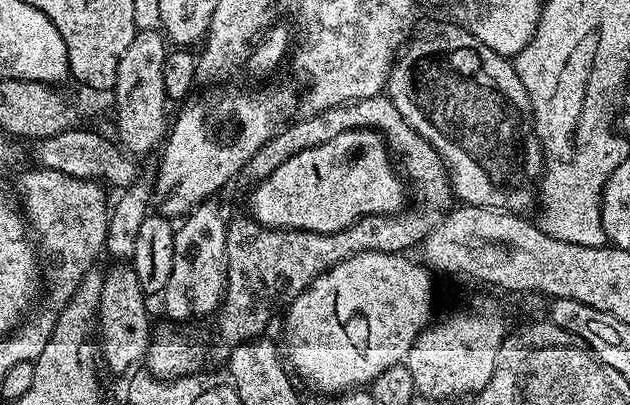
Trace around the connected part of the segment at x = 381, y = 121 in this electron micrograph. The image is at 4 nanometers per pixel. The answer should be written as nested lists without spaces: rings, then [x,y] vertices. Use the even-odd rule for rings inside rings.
[[[388,95],[340,104],[322,112],[304,115],[301,119],[303,120],[297,121],[290,128],[282,127],[266,144],[259,146],[259,150],[255,150],[251,162],[247,162],[245,167],[244,179],[260,182],[268,178],[276,168],[283,166],[283,162],[311,146],[331,142],[331,138],[336,138],[347,130],[372,128],[384,135],[385,143],[395,157],[400,171],[407,177],[412,191],[413,188],[417,191],[417,201],[413,208],[406,207],[391,216],[362,216],[348,228],[338,232],[297,232],[293,228],[264,228],[248,215],[241,216],[238,220],[230,219],[225,243],[227,287],[225,299],[215,313],[217,332],[229,346],[258,339],[277,311],[280,313],[288,309],[312,280],[319,278],[319,274],[334,268],[339,262],[360,252],[405,254],[410,251],[408,248],[416,249],[455,204],[449,173],[445,163],[441,161],[441,155],[433,149],[431,142],[424,140],[405,121]]]

